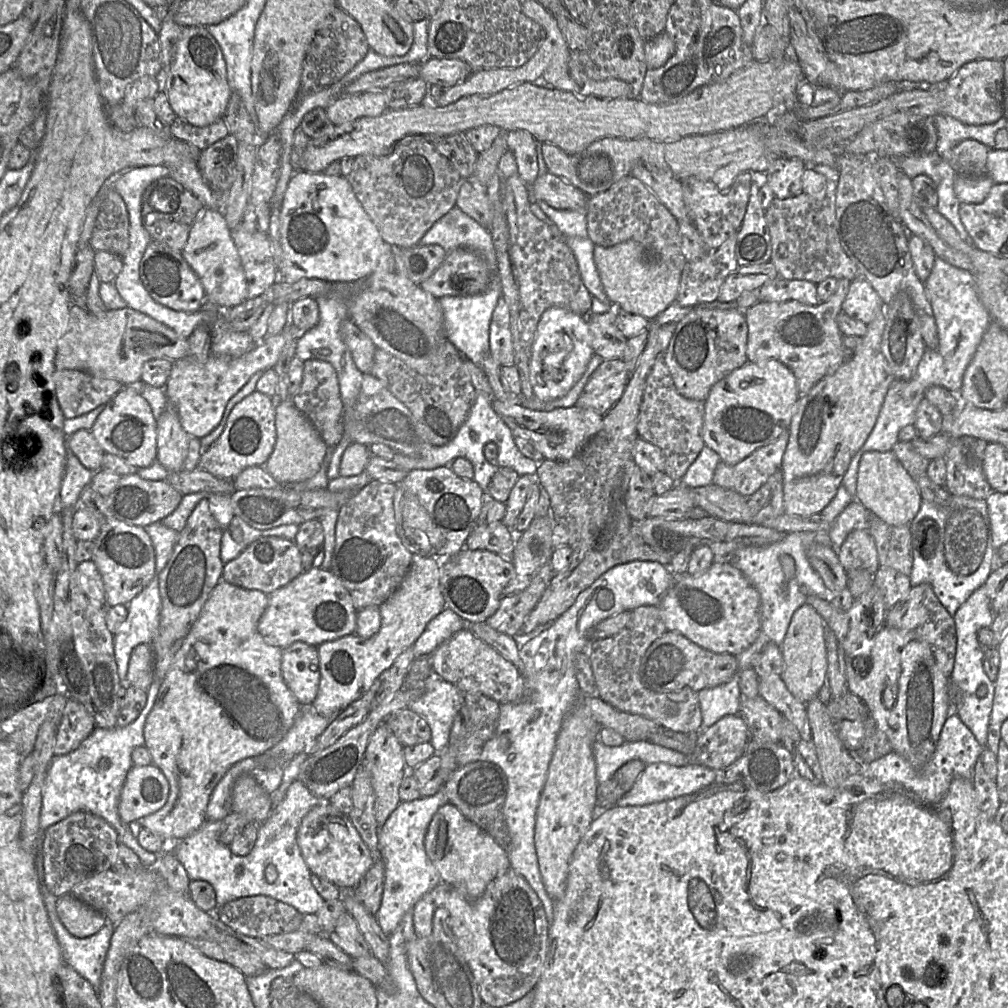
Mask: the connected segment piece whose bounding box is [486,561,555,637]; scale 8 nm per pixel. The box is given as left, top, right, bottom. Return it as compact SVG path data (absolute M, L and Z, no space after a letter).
M551 561L546 563L526 589L503 596L498 610L486 620L486 623L498 632L516 637L521 632L526 617L542 597L554 573Z

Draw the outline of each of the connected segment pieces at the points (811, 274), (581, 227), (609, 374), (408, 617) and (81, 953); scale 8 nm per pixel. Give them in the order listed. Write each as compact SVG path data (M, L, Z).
M806 193L787 198L774 198L765 210L772 253L770 262L780 277L807 280L819 284L828 277L849 281L859 277L856 265L844 252L836 229L835 193L817 200Z
M535 200L564 237L588 237L586 210L560 210L543 200Z
M622 359L604 360L591 374L575 406L606 414L621 399L630 377Z
M413 555L411 566L397 590L380 607L381 626L370 638L364 639L356 633L320 644L318 649L320 682L317 696L312 703L313 710L324 717L336 717L354 701L362 697L371 688L375 680L390 668L395 659L406 649L413 647L425 630L427 624L447 606L441 591L441 560Z
M44 884L41 893L64 962L88 980L97 991L115 925L106 920L106 924L95 934L77 938L68 932L57 915L58 897L51 894Z

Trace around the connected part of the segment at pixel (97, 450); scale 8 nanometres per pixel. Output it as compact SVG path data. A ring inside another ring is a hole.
M81 429L76 431L71 436L66 437L66 443L68 450L77 457L84 467L93 472L101 469L105 452L90 430Z

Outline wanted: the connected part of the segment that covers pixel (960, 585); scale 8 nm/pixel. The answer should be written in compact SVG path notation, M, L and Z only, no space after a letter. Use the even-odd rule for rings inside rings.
M989 527L988 544L983 555L983 559L976 570L971 575L959 576L948 567L944 556L944 542L939 537L939 532L933 531L933 540L930 543L929 532L923 533L923 530L917 530L917 536L914 537L913 546L915 547L915 559L913 559L912 573L910 575L911 587L927 583L931 585L935 595L946 608L951 616L954 616L959 607L971 596L978 588L984 586L988 580L991 571L991 561L994 556L993 541L991 539L991 530ZM923 536L923 546L921 552L921 540Z

